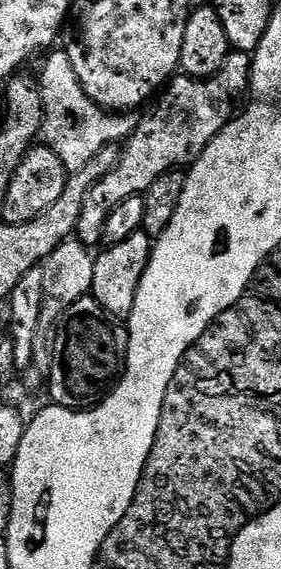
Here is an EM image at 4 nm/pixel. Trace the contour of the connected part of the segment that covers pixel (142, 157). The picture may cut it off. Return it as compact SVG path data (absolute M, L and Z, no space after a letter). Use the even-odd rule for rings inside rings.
M232 51L224 62L223 69L217 75L209 76L205 80L196 80L190 76L179 74L166 85L165 91L158 97L160 100L159 105L155 108L155 113L148 120L141 121L140 124L138 121L137 127L132 131L127 142L129 143L127 150L125 148L122 151L119 165L105 178L99 180L88 193L87 202L83 206L83 214L79 219L78 239L88 246L95 246L97 242L100 243L103 240L103 223L109 218L109 214L116 206L128 200L130 196L147 194L147 191L166 172L171 172L174 168L184 167L183 169L186 169L201 158L201 154L209 146L209 142L213 142L213 138L217 138L217 134L221 134L221 130L231 123L240 107L239 99L248 95L251 86L252 59L253 56L250 52Z

